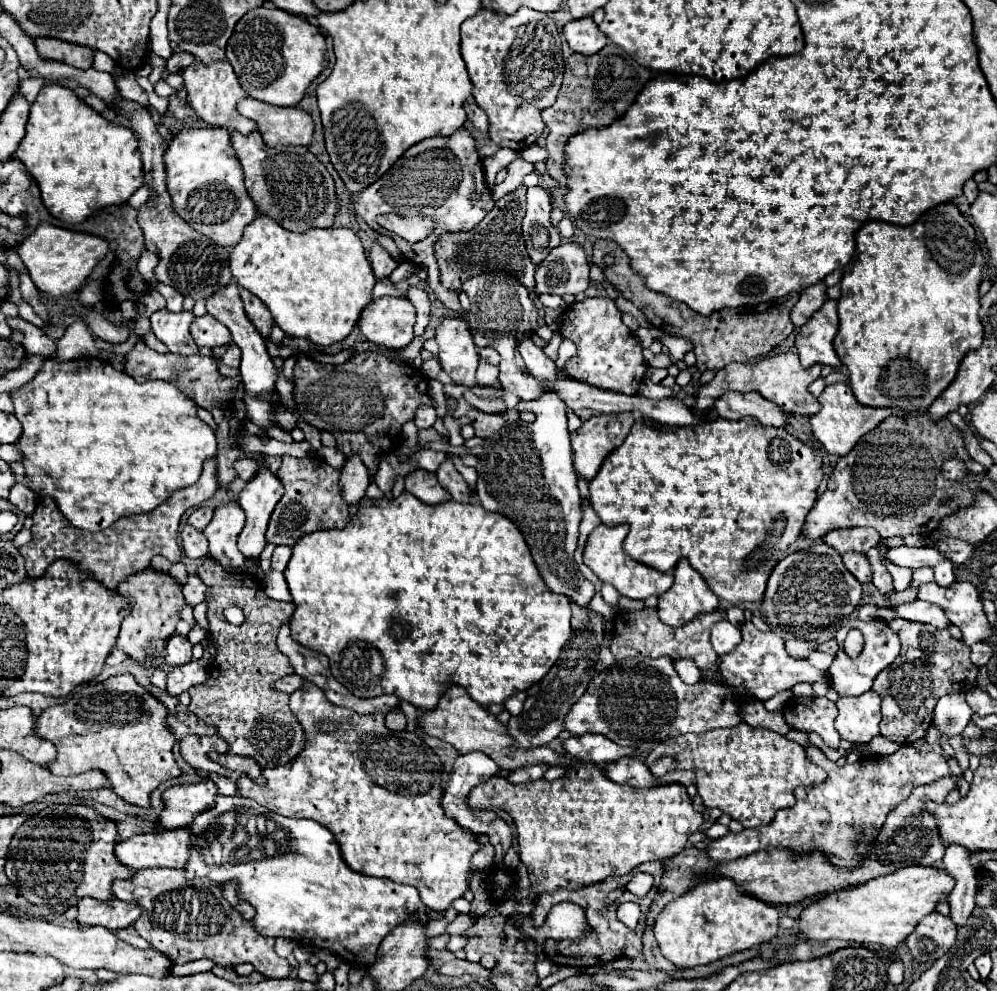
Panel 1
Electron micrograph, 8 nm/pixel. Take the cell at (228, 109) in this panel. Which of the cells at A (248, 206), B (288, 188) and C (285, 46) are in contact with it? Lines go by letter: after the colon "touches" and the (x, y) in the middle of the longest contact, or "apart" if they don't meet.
A: touches (220, 126)
B: touches (242, 133)
C: touches (237, 77)

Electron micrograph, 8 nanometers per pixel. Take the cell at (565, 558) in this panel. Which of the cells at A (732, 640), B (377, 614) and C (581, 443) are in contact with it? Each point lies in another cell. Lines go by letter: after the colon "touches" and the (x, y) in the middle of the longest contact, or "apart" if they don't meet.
A: apart
B: touches (528, 548)
C: touches (572, 456)

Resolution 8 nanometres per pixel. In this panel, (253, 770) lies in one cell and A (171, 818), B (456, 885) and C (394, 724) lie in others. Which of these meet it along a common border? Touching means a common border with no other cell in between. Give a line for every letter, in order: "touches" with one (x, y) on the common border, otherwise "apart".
A: apart
B: touches (245, 774)
C: apart

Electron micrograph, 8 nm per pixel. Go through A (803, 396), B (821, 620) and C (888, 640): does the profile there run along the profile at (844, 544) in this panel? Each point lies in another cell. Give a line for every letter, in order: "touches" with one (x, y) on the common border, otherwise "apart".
A: apart
B: touches (832, 547)
C: apart

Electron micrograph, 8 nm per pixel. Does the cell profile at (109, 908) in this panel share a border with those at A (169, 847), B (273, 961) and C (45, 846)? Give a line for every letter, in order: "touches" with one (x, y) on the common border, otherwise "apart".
A: apart
B: touches (131, 903)
C: touches (94, 898)

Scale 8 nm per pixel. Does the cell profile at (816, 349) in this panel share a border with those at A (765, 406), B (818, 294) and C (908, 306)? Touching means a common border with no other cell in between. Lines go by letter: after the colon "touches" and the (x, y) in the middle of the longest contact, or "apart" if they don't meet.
A: apart
B: touches (815, 312)
C: touches (836, 335)

